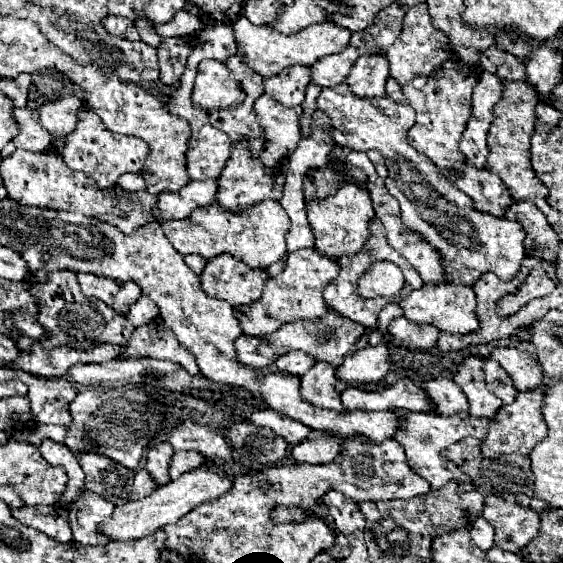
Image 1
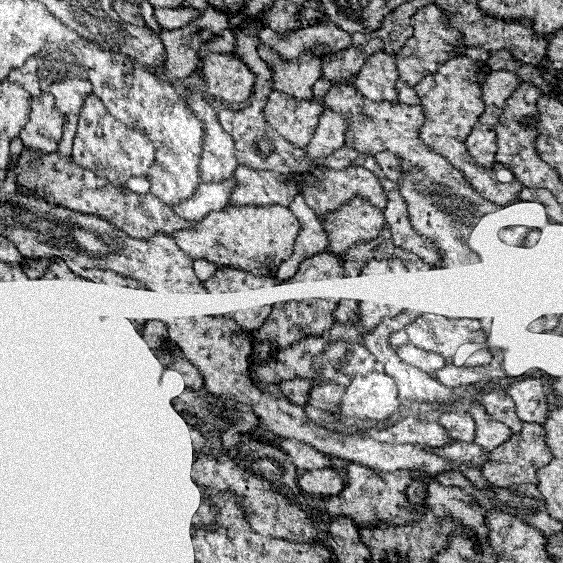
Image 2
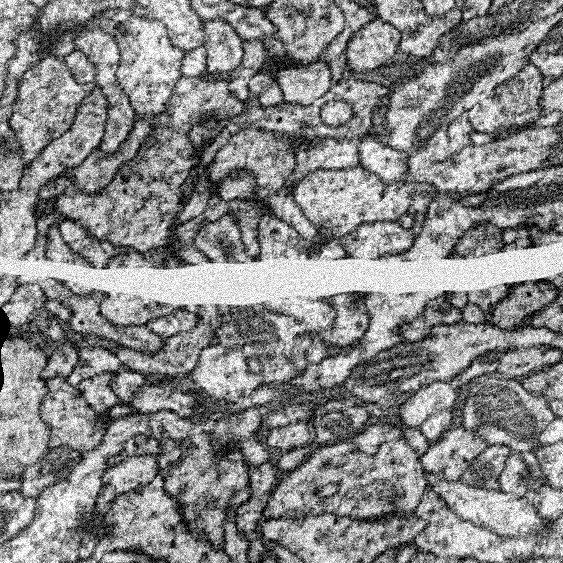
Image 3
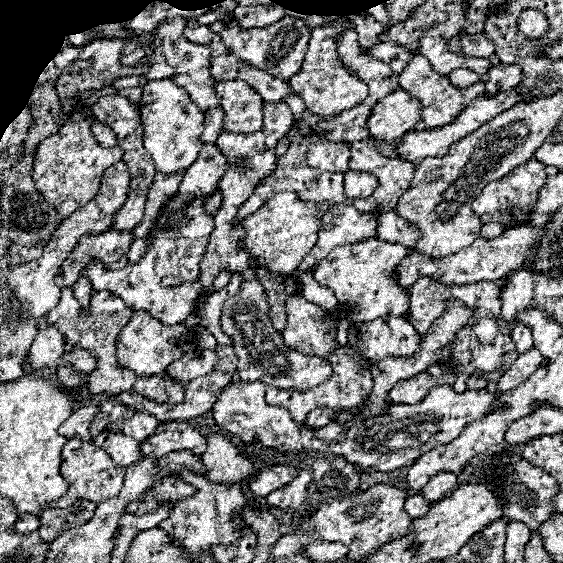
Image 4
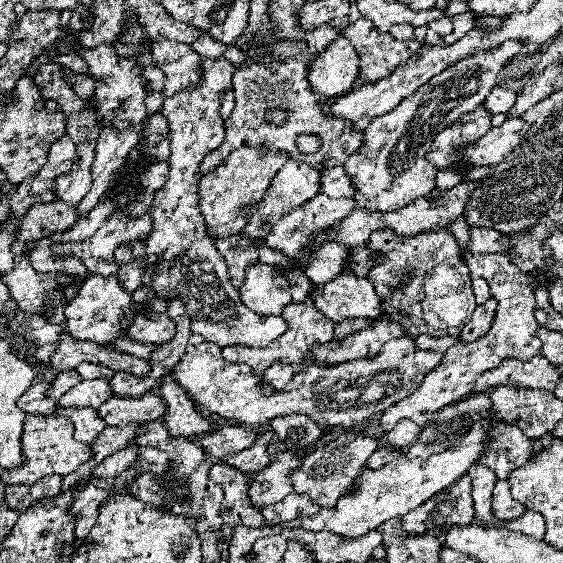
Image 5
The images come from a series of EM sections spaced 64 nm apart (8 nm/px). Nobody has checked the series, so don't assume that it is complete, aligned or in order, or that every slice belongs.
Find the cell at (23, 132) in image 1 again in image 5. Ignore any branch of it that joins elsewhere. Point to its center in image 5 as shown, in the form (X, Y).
(499, 143)

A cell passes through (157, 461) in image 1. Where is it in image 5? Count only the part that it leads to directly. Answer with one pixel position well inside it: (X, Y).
(405, 434)

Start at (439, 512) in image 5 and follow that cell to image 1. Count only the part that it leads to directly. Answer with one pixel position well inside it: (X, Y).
(102, 476)

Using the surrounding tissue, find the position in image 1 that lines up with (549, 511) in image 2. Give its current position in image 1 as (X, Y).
(541, 488)

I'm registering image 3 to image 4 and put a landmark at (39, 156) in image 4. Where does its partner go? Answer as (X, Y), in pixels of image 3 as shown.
(15, 89)

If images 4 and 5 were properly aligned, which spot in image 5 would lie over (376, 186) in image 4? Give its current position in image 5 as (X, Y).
(324, 143)

